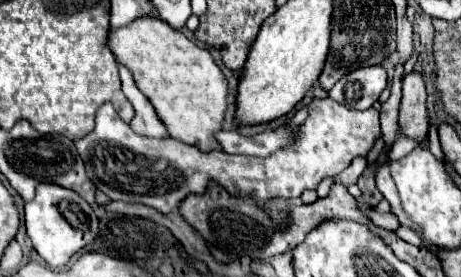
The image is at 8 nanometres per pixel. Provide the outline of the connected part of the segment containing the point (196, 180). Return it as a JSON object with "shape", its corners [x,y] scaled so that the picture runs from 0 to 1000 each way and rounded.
{"shape":[[[716,350],[707,357],[677,357],[672,365],[672,415],[655,451],[655,487],[629,545],[603,545],[603,560],[590,560],[586,574],[560,574],[560,567],[534,567],[534,560],[499,560],[486,545],[456,545],[438,552],[430,531],[377,509],[373,495],[364,502],[321,502],[312,487],[299,487],[286,473],[278,444],[269,444],[256,408],[247,401],[243,372],[226,372],[208,415],[204,415],[204,466],[187,480],[182,495],[165,502],[165,538],[174,574],[182,581],[187,632],[191,646],[208,668],[213,690],[234,704],[243,726],[273,726],[273,733],[308,733],[321,740],[347,769],[369,769],[377,762],[390,726],[412,704],[412,697],[438,697],[447,690],[451,653],[477,661],[499,704],[521,704],[521,711],[551,711],[560,733],[586,726],[586,718],[646,718],[659,682],[685,682],[690,661],[703,639],[720,639],[742,625],[768,567],[794,560],[811,509],[824,487],[824,437],[820,437],[820,401],[816,394],[794,394],[794,401],[772,401],[755,394],[738,372],[725,372]]]}

